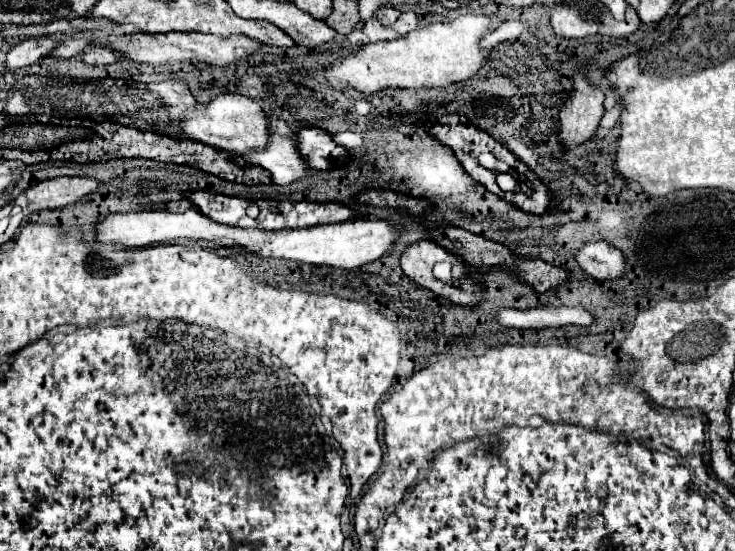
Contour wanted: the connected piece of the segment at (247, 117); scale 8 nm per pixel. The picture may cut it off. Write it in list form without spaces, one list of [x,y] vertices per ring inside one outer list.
[[[219,94],[209,104],[199,104],[195,110],[187,112],[183,120],[183,134],[191,140],[243,156],[255,150],[265,150],[265,146],[269,144],[269,118],[263,108],[247,96]]]

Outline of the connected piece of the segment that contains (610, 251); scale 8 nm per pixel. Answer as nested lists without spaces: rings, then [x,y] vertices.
[[[607,242],[585,244],[575,258],[579,266],[597,280],[615,280],[625,276],[625,256]]]

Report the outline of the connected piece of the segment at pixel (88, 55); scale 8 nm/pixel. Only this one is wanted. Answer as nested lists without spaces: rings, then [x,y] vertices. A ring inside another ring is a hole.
[[[95,46],[95,48],[89,48],[83,56],[81,56],[81,62],[83,64],[89,64],[89,66],[107,66],[107,64],[113,64],[115,60],[119,60],[121,56],[115,54],[113,50],[109,48],[103,48],[103,46]]]

